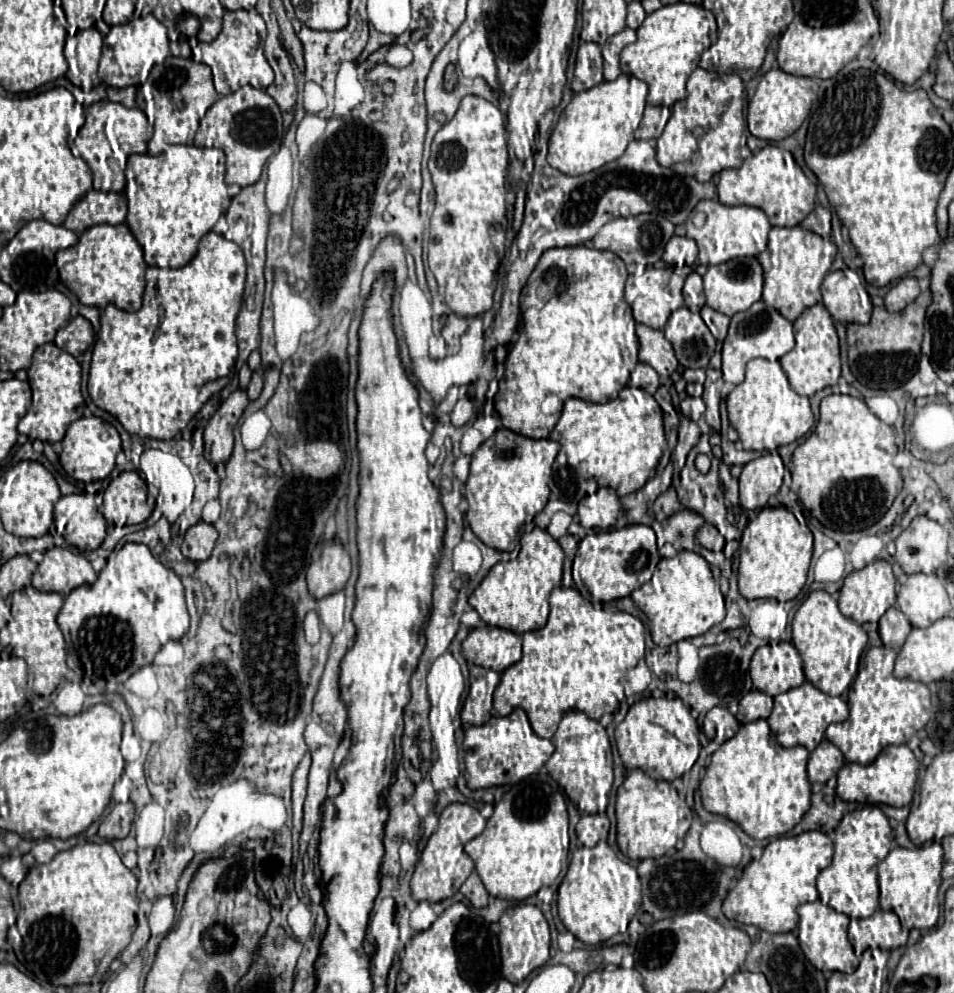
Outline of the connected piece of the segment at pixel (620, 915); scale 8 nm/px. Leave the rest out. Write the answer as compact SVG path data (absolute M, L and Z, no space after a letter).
M605 841L595 847L579 847L571 854L565 879L559 885L559 919L579 941L586 945L606 942L617 933L625 933L631 917L641 907L641 881L635 866L619 859L617 851Z

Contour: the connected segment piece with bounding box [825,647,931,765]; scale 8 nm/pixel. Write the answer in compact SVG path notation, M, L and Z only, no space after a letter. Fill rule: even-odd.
M871 647L865 653L859 663L859 673L849 689L849 719L843 723L833 723L825 731L825 737L835 743L851 763L873 763L883 747L893 743L907 743L929 721L929 687L919 681L893 677L895 657L895 651L889 647Z

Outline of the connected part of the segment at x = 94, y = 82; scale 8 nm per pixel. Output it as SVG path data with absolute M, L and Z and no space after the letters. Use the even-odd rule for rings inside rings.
M91 27L67 37L64 55L68 63L66 73L70 82L84 91L90 91L100 83L99 59L103 49L103 35Z

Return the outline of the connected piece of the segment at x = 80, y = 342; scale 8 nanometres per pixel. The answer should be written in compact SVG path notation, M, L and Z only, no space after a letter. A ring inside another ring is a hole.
M77 315L69 321L67 327L57 331L55 345L71 355L79 355L93 343L93 339L95 339L95 335L93 335L91 323L85 317Z

